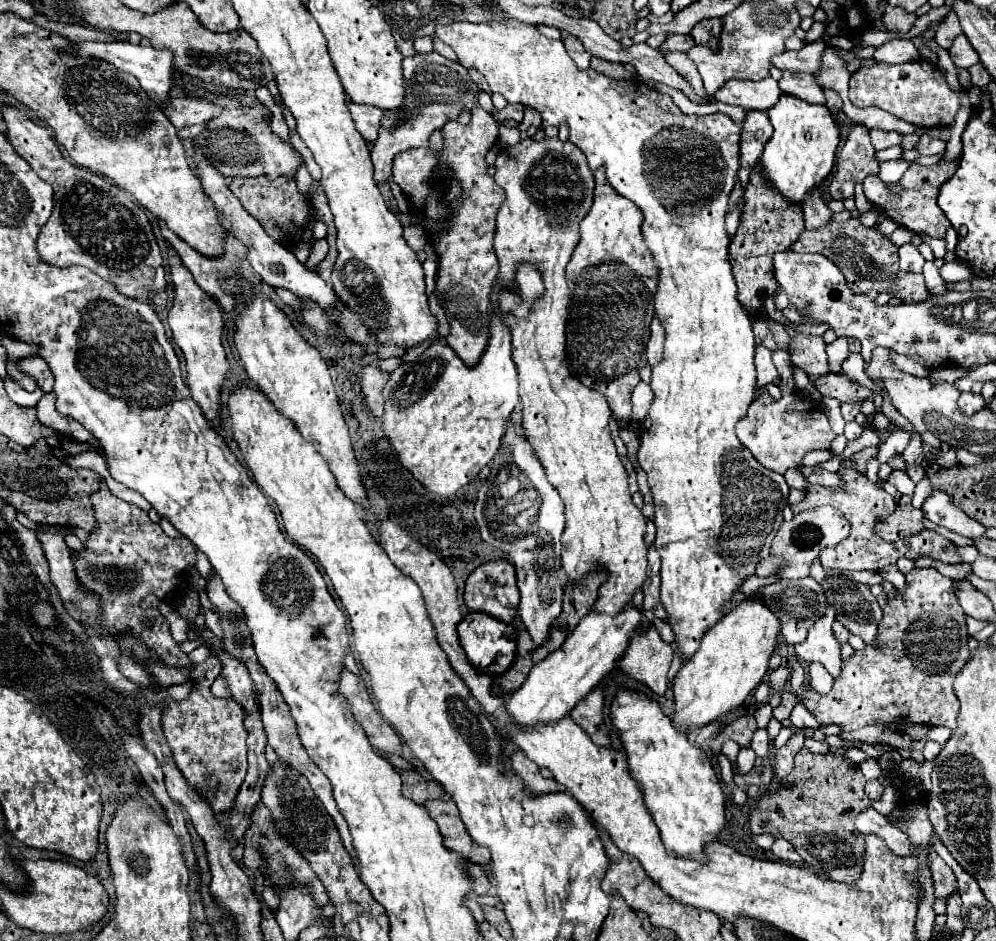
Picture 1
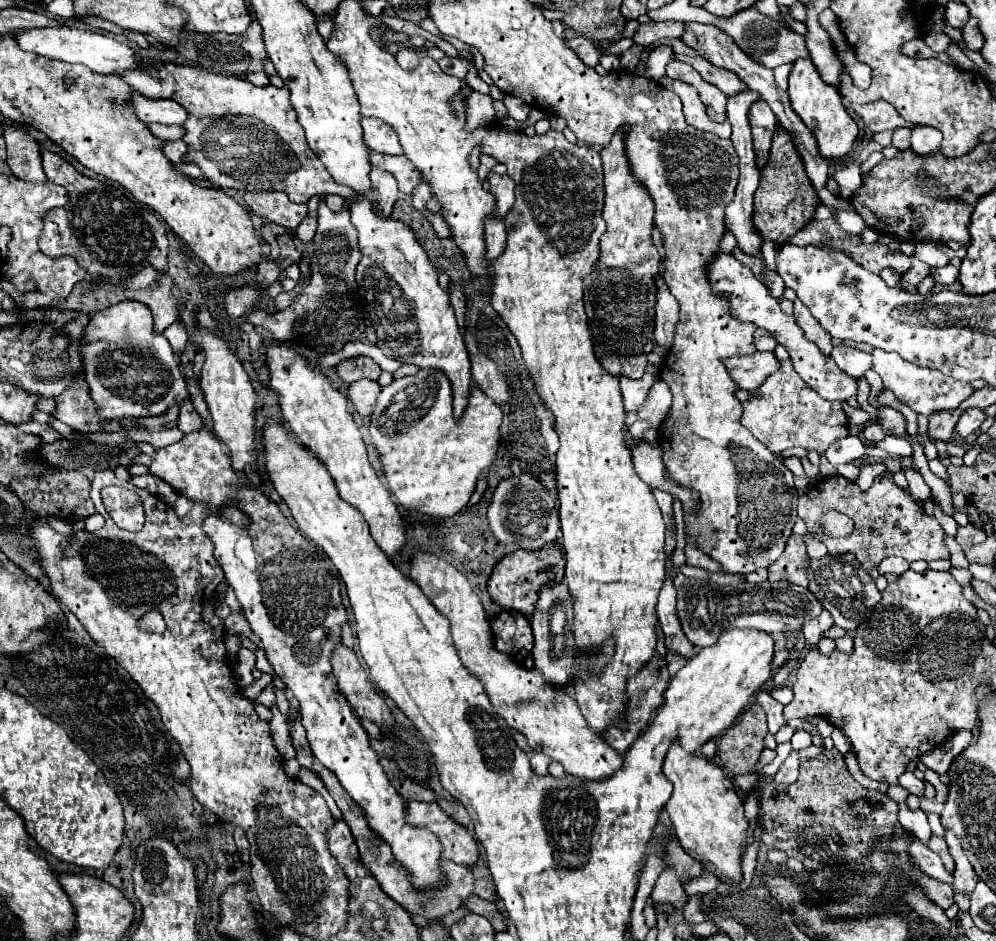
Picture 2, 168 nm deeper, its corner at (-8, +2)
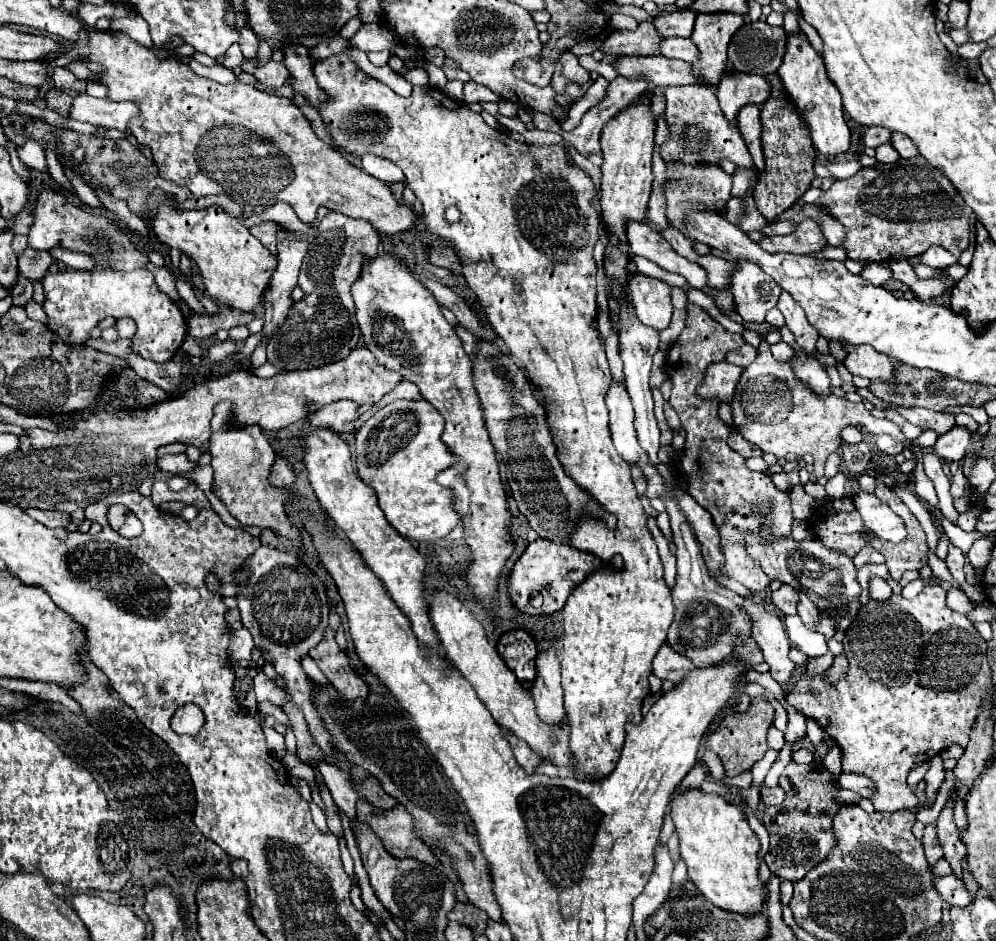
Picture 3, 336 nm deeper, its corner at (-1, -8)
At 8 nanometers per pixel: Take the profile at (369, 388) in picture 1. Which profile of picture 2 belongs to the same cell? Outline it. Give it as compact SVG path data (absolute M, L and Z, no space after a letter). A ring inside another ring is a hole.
M359 380L359 382L353 382L349 384L347 388L347 398L351 400L351 404L355 406L357 414L361 416L369 416L373 412L373 406L375 406L375 400L377 400L377 394L381 392L381 386L373 380Z

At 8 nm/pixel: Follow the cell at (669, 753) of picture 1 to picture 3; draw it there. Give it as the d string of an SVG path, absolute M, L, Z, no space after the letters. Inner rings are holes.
M688 788L686 792L676 790L672 794L672 804L670 804L670 816L674 822L674 832L680 840L680 858L688 866L688 876L690 880L698 886L698 890L718 908L726 908L738 914L756 914L760 912L764 900L766 900L766 890L764 882L758 880L758 860L756 852L760 850L756 834L748 826L746 814L734 806L728 804L724 798L718 794L706 794L700 788Z

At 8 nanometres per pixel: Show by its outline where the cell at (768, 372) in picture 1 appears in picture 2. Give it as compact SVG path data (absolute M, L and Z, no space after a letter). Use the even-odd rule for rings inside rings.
M755 352L751 356L733 356L727 358L725 364L729 366L729 374L733 374L733 380L743 390L755 390L759 388L767 376L771 376L779 362L773 352Z

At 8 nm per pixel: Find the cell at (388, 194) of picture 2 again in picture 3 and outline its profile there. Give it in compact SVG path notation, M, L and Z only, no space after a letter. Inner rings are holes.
M328 212L314 238L308 244L308 256L302 262L300 268L300 288L304 290L304 298L300 304L292 306L292 314L286 318L286 322L280 326L280 334L274 336L272 342L268 342L268 360L284 370L304 370L304 368L318 368L326 366L330 362L342 360L350 350L354 350L360 342L360 332L356 324L356 306L352 300L352 284L360 276L362 268L362 256L372 258L378 252L382 234L368 222L368 220L354 220L338 212Z

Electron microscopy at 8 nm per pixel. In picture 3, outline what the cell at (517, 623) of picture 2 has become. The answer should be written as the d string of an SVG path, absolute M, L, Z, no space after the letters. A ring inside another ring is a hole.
M508 630L496 644L498 654L506 666L516 674L524 688L530 688L534 680L534 658L536 642L526 630Z

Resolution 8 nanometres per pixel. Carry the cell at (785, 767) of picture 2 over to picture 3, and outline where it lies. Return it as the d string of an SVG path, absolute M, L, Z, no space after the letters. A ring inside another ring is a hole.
M774 786L774 788L764 788L762 790L762 802L766 804L766 806L770 806L770 804L780 804L784 800L784 790L782 790L782 786Z

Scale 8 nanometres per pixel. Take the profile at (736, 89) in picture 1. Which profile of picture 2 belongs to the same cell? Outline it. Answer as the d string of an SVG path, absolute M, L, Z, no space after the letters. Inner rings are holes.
M673 54L673 60L679 60L679 62L689 62L709 84L717 86L721 92L725 92L727 96L731 94L737 94L737 92L743 92L747 90L747 86L737 78L737 74L729 72L729 70L721 70L721 68L715 68L713 64L701 60L699 56L681 56L681 54Z

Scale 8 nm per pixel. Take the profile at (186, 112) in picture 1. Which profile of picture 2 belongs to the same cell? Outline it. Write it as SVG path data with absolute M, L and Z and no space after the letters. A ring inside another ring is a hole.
M137 92L129 94L129 104L133 106L137 118L141 122L161 122L161 124L183 124L187 120L187 112L173 100L149 100Z

